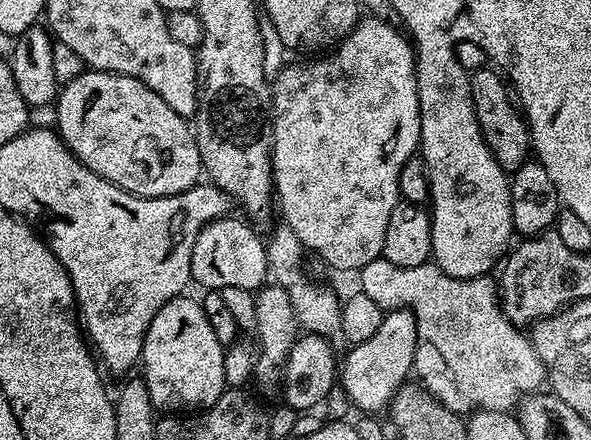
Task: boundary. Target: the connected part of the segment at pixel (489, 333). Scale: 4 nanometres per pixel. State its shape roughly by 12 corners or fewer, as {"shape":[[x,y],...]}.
{"shape":[[381,258],[380,308],[418,326],[415,379],[452,412],[507,412],[545,387],[491,275]]}

